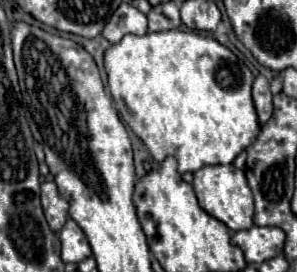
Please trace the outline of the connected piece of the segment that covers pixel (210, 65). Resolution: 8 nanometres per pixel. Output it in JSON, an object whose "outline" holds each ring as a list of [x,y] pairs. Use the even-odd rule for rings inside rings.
{"outline":[[[160,31],[146,35],[126,35],[120,43],[104,51],[104,67],[114,107],[124,123],[146,143],[152,159],[162,163],[166,157],[178,161],[178,173],[194,173],[204,165],[228,165],[258,135],[258,115],[252,103],[250,87],[254,75],[240,59],[214,37],[194,31]]]}

